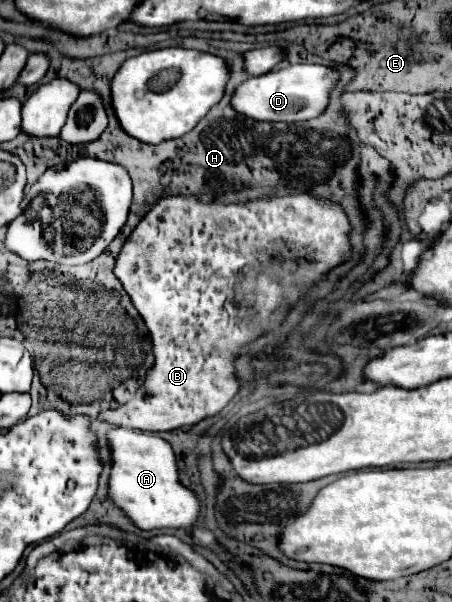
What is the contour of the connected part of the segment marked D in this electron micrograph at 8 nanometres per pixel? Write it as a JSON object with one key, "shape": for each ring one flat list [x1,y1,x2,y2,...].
{"shape":[[295,64,283,70,271,70,263,76,249,78,239,84,231,96,231,106,237,114,255,122,301,122,317,118,329,100,331,88,337,82,337,72,321,64]]}

